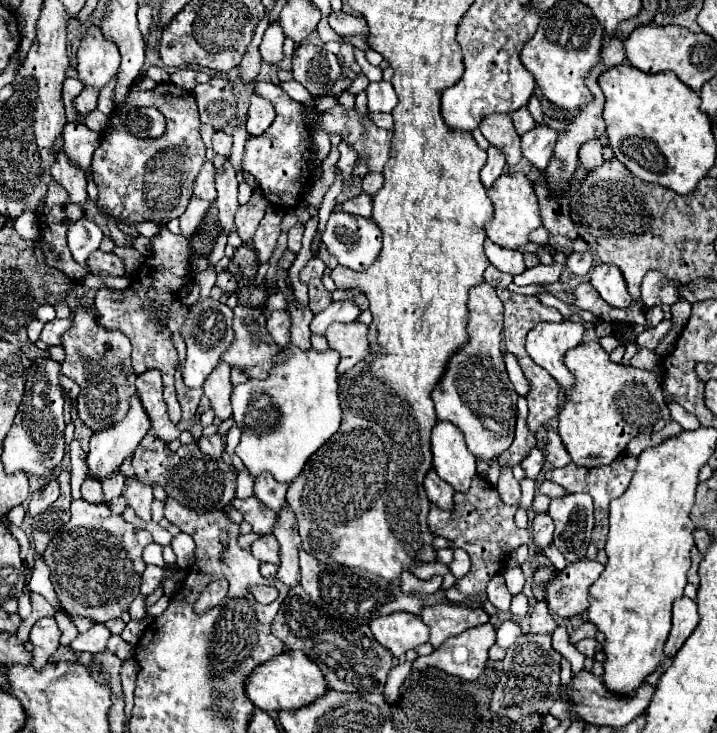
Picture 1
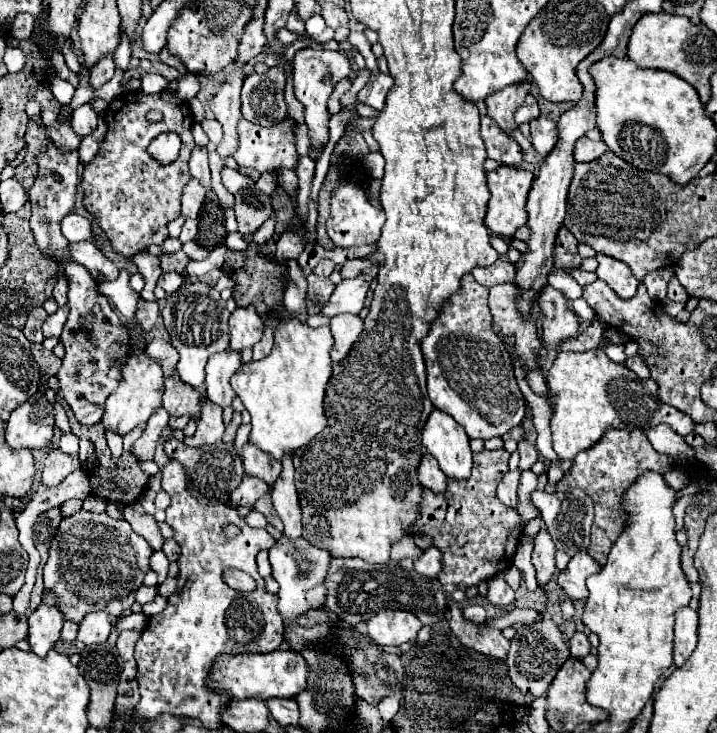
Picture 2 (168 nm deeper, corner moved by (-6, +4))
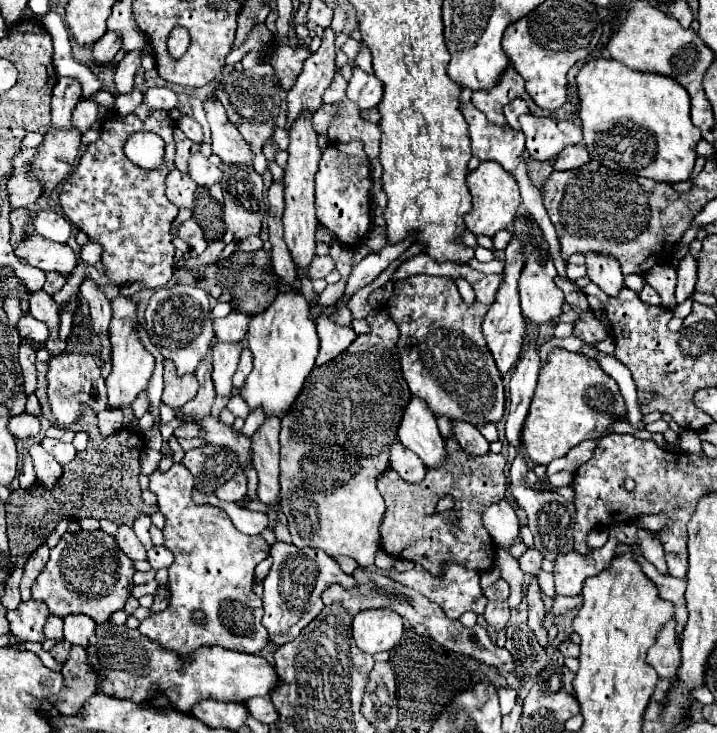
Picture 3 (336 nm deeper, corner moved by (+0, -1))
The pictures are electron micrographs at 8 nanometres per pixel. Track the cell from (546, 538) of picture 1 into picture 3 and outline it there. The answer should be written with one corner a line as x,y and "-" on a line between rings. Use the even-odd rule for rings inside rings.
534,579
526,591
526,601
528,601
528,627
534,631
538,643
542,647
548,647
548,633
544,629
544,603
540,599
540,587
538,581

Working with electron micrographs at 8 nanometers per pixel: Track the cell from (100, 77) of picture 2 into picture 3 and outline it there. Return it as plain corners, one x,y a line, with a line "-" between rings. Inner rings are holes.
106,31
104,33
104,37
100,37
100,41
96,41
96,45
94,45
94,59
96,61
100,61
100,63
110,63
114,57
116,57
116,53
120,51
120,47
122,47
122,39
120,39
120,35
116,33
116,31

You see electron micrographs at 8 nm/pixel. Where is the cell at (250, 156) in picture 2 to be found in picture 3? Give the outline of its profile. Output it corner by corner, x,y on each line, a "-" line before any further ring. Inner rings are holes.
204,101
202,107
212,131
212,151
228,165
252,163
252,151
248,143
240,137
238,129
228,121
224,107
220,103
216,105
216,101

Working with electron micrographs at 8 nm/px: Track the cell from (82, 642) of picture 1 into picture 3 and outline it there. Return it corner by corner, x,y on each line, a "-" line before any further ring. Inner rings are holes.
68,615
64,617
64,639
72,645
88,645
88,637
94,635
96,623
88,615

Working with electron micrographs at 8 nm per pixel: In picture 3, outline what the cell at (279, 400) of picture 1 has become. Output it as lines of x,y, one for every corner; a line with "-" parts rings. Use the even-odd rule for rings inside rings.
278,293
268,309
250,319
246,343
252,353
254,367
246,379
246,385
238,393
250,405
250,409
262,407
266,415
282,417
294,405
318,355
320,341
312,317
312,305
304,299
302,293

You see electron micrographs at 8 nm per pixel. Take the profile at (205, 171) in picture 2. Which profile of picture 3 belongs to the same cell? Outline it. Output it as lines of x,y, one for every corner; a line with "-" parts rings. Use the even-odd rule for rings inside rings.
178,127
174,129
174,141
176,141
176,159
174,159
174,163
182,173
188,173
188,157
200,149
200,143
190,141

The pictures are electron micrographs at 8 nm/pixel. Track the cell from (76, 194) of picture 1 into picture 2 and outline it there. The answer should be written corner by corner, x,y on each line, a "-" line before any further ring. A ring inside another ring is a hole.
64,112
64,114
58,116
58,120
52,126
46,126
52,142
58,144
58,148
62,148
66,152
80,148
80,138
74,134
72,126
68,124
68,120
66,120
68,116
70,116
70,112

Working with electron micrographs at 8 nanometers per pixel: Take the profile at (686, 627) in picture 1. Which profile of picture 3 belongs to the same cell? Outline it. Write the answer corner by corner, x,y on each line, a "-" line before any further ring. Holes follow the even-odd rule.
668,621
668,625
664,625
664,629
656,635
656,643
648,649
646,661
656,669
660,679
676,679
676,671
680,667
680,647
676,645
674,621

